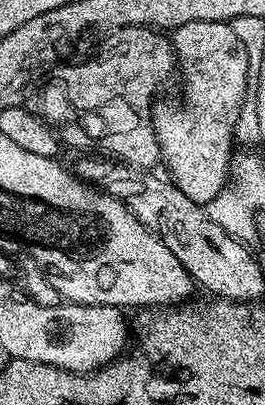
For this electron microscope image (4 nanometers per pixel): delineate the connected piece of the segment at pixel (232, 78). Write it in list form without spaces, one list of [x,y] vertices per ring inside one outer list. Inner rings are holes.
[[[188,22],[173,29],[172,43],[177,67],[180,69],[180,80],[186,83],[186,102],[183,108],[173,108],[168,104],[153,113],[154,133],[158,139],[158,150],[161,163],[166,163],[169,179],[192,202],[205,206],[220,194],[227,183],[227,176],[232,159],[230,142],[235,139],[237,118],[242,104],[248,97],[247,60],[245,48],[226,22]]]

